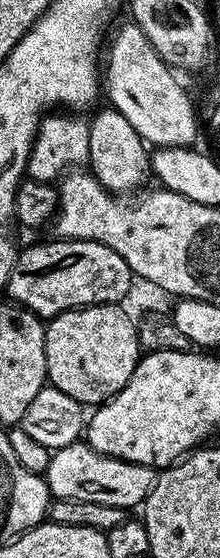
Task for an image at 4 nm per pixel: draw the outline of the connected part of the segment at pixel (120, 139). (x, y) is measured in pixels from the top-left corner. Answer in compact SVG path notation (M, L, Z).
M106 107L103 113L98 113L94 121L89 122L90 148L89 172L99 181L105 189L115 195L130 195L133 189L138 189L146 181L146 176L151 176L151 154L141 135L124 119L124 115L117 113L113 107Z

